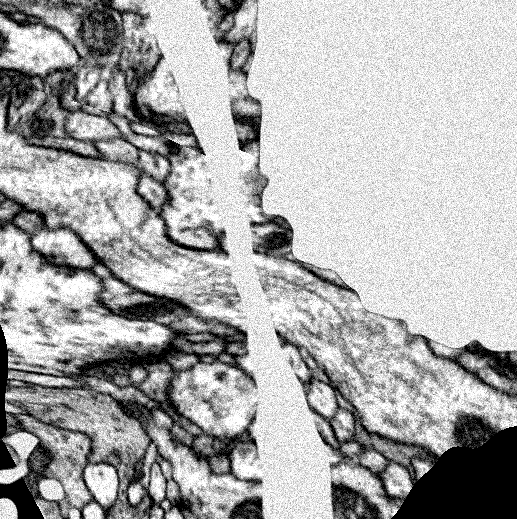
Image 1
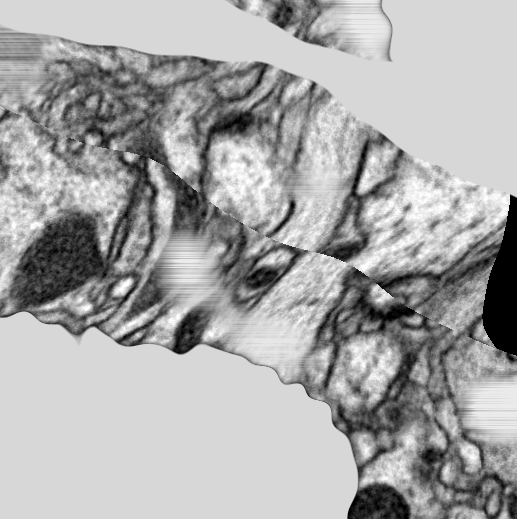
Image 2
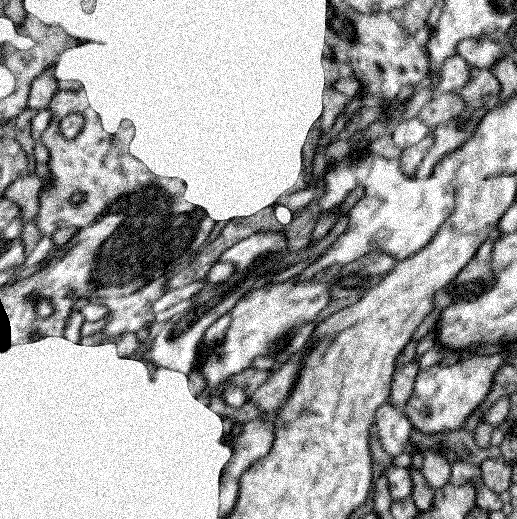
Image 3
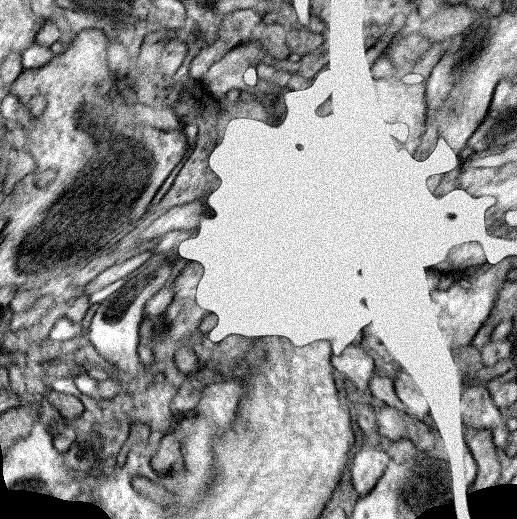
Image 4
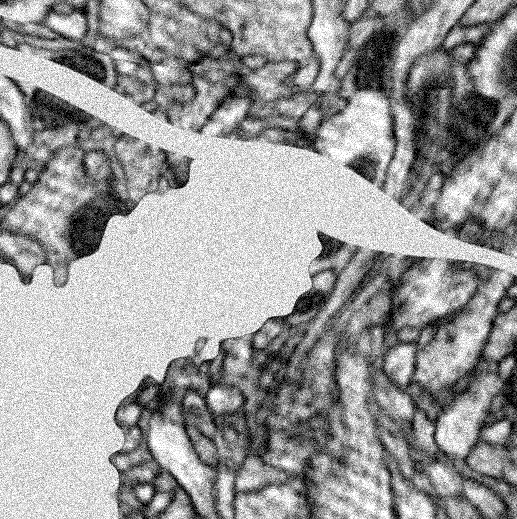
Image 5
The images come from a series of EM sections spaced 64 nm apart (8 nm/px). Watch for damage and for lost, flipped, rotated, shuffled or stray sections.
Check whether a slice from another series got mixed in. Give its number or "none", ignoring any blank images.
none

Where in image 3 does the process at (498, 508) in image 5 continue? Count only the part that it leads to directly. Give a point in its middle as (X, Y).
(422, 494)

